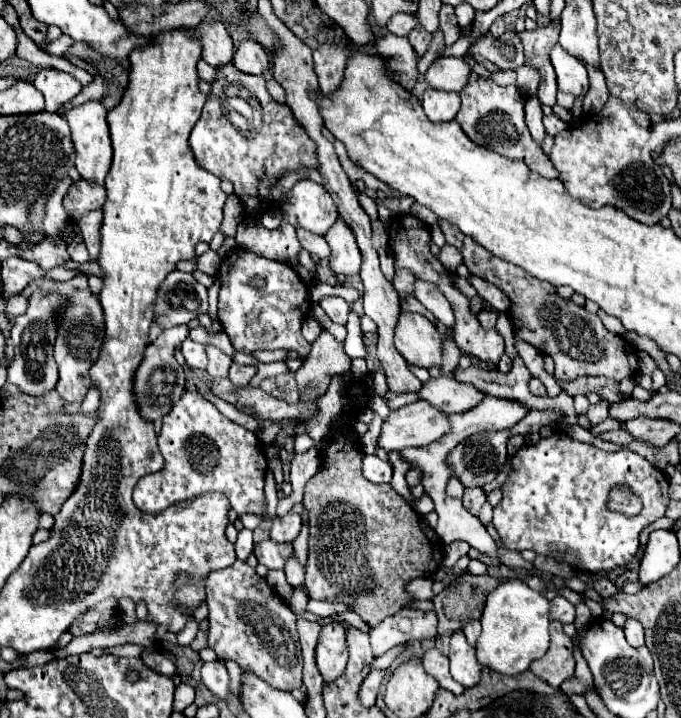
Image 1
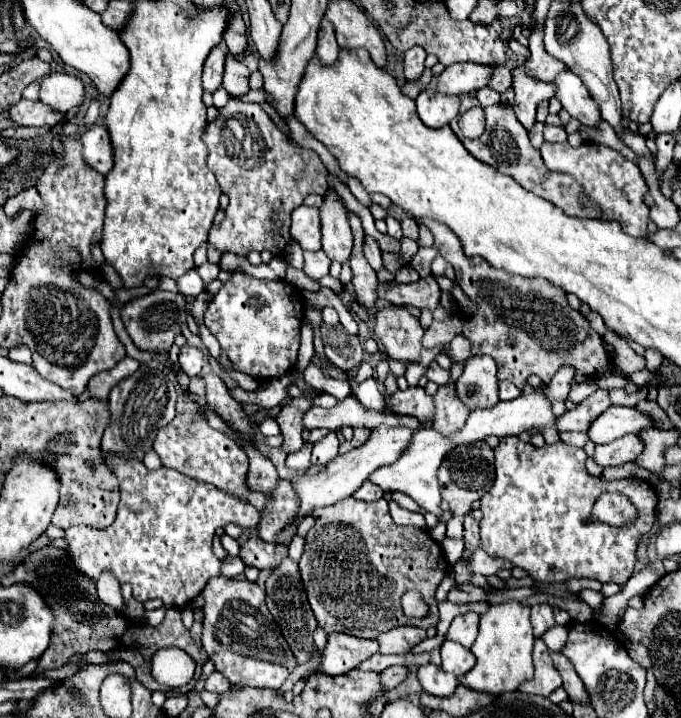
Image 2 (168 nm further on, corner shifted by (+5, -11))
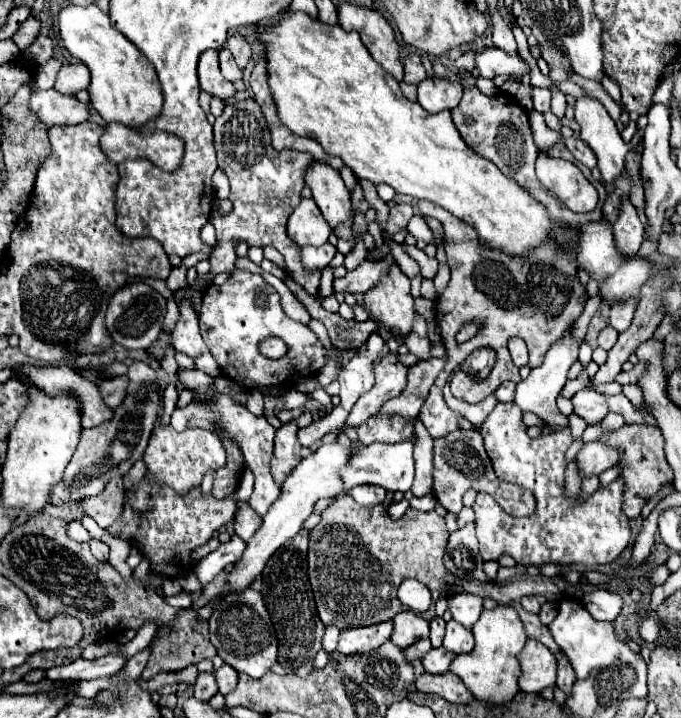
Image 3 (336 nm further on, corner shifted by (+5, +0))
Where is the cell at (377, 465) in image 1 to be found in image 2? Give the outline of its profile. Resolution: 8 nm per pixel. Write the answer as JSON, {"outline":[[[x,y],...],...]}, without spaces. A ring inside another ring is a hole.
{"outline":[[[365,481],[365,483],[353,493],[353,497],[355,497],[355,499],[361,499],[361,501],[379,501],[379,499],[383,497],[383,491],[381,491],[377,485]]]}

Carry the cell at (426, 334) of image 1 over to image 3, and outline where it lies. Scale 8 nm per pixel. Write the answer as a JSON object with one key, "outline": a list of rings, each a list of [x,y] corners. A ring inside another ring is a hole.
{"outline":[[[395,264],[385,280],[365,292],[365,310],[385,330],[399,330],[407,334],[413,328],[415,308],[409,292],[409,278]]]}

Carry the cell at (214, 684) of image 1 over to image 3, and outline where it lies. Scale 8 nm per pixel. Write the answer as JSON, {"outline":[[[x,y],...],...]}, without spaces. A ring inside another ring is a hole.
{"outline":[[[223,664],[221,668],[217,668],[215,670],[215,680],[217,680],[219,692],[221,694],[229,694],[237,686],[237,676],[239,674],[229,664]]]}

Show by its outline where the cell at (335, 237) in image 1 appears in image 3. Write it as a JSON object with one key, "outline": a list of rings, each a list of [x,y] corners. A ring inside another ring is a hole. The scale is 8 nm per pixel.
{"outline":[[[315,160],[313,166],[307,170],[305,184],[311,188],[313,200],[317,202],[317,206],[319,206],[323,218],[329,222],[331,230],[335,230],[339,224],[347,222],[353,216],[351,192],[345,188],[345,184],[335,168]]]}

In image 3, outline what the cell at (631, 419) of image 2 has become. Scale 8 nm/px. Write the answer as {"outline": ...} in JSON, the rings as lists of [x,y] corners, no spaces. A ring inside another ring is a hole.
{"outline":[[[589,388],[579,390],[571,398],[571,402],[575,406],[575,414],[581,416],[587,424],[597,424],[609,414],[609,406],[607,406],[605,396],[595,390],[589,390]]]}

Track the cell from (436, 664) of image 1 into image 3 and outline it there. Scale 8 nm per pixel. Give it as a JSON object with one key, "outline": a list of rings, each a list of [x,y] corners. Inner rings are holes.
{"outline":[[[431,648],[425,656],[423,656],[423,666],[425,666],[425,672],[429,674],[445,674],[449,672],[449,666],[453,662],[455,654],[451,652],[443,652],[443,648]]]}

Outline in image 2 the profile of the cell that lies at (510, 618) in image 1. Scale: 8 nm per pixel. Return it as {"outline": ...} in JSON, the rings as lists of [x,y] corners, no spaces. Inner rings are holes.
{"outline":[[[509,601],[501,605],[491,605],[479,621],[479,635],[471,647],[477,663],[471,671],[459,677],[459,683],[491,695],[501,695],[505,691],[515,691],[523,681],[533,677],[533,629],[529,621],[529,607],[523,607],[519,601]]]}

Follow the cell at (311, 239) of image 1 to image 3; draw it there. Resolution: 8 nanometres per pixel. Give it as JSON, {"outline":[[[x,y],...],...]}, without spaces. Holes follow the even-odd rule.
{"outline":[[[325,242],[323,246],[305,246],[301,248],[301,262],[307,270],[323,270],[325,266],[329,266],[329,262],[335,258],[337,248],[329,242]]]}

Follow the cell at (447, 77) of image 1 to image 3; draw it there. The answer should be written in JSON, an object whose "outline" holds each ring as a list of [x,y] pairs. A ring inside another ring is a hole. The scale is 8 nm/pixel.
{"outline":[[[483,48],[475,52],[475,68],[483,78],[495,80],[497,76],[523,74],[527,70],[527,62],[519,54],[507,54],[499,48]]]}

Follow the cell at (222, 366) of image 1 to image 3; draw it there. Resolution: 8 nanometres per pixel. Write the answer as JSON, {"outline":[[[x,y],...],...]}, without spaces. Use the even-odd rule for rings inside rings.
{"outline":[[[217,394],[217,398],[207,400],[207,402],[197,402],[193,400],[191,404],[187,404],[185,408],[175,408],[173,416],[171,416],[171,426],[175,430],[185,430],[185,428],[205,428],[209,432],[215,432],[223,438],[229,438],[233,442],[239,444],[243,456],[245,456],[245,464],[251,468],[251,472],[255,474],[255,490],[251,494],[249,506],[259,514],[265,516],[267,508],[277,500],[277,496],[281,494],[281,486],[273,480],[271,474],[271,458],[273,458],[273,438],[275,438],[275,428],[267,422],[265,416],[255,416],[249,412],[247,406],[235,402],[231,396],[227,394]]]}

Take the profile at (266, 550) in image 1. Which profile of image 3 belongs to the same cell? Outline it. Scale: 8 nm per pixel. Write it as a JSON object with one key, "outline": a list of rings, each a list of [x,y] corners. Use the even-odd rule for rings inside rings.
{"outline":[[[241,504],[239,510],[237,510],[237,516],[235,516],[235,534],[241,538],[241,540],[251,540],[253,534],[257,532],[259,524],[261,524],[261,516],[257,512],[253,512],[253,508],[249,504]]]}

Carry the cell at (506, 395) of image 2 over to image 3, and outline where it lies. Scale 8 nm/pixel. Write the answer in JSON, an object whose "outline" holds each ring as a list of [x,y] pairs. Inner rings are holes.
{"outline":[[[503,382],[495,392],[499,402],[511,402],[513,394],[515,394],[515,382]]]}

